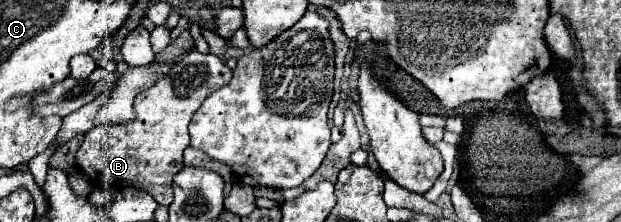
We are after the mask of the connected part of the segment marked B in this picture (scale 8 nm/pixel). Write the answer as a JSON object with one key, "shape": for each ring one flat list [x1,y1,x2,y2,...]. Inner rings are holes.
{"shape":[[197,49,187,53,177,65,171,67,169,75,161,77,153,87,141,91,135,97,135,111,137,119,129,125,115,125,115,127,95,127,85,135,83,145,77,151,77,163,83,169,83,173,93,181,97,187,105,189,123,189,123,187,139,187,149,191,159,205,169,205,173,199,173,177,183,167,183,151,189,145,189,131,187,125,193,117,193,113,201,107,207,95,217,91,219,87,227,85,231,81,231,69,213,53,203,55]]}

